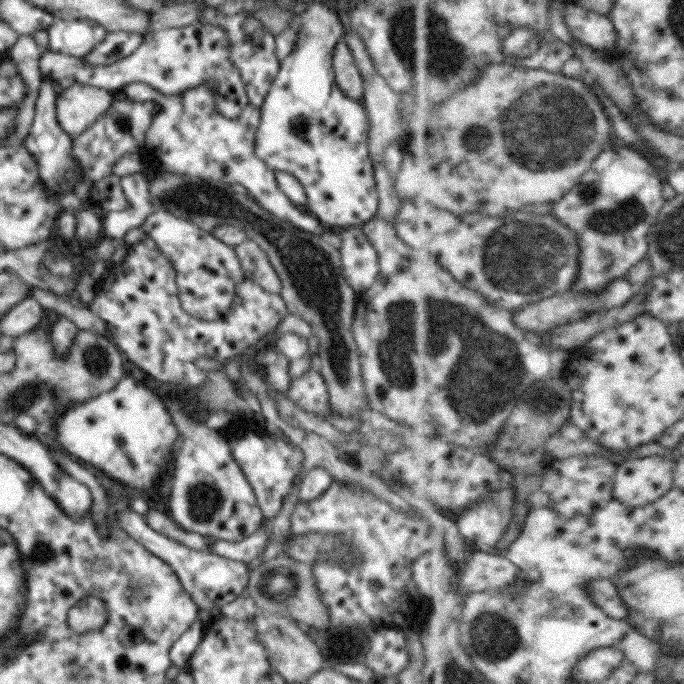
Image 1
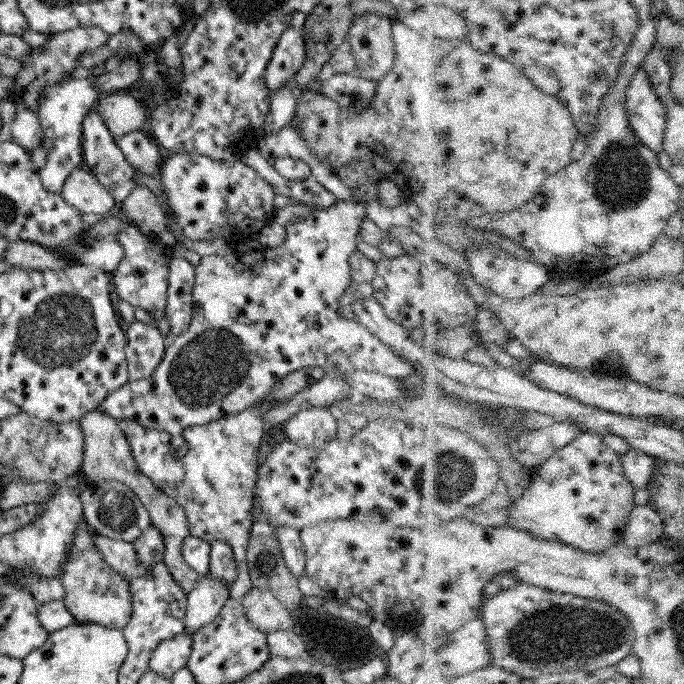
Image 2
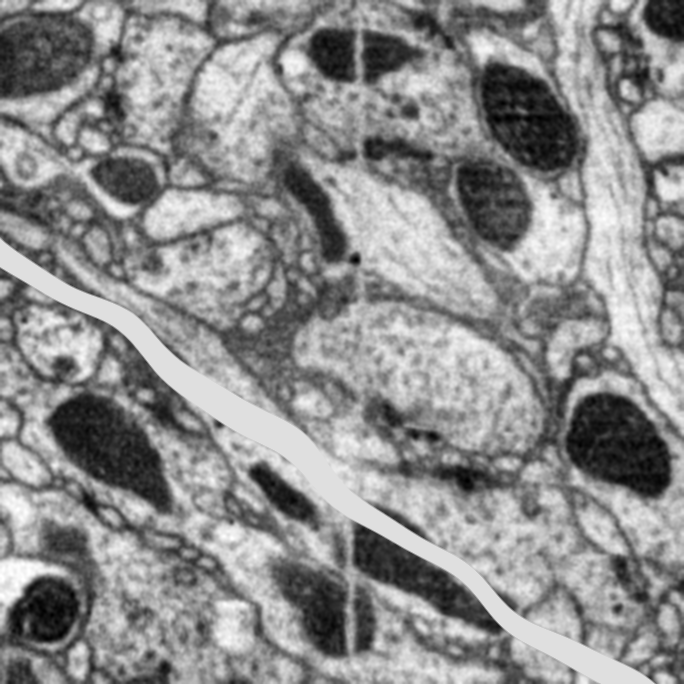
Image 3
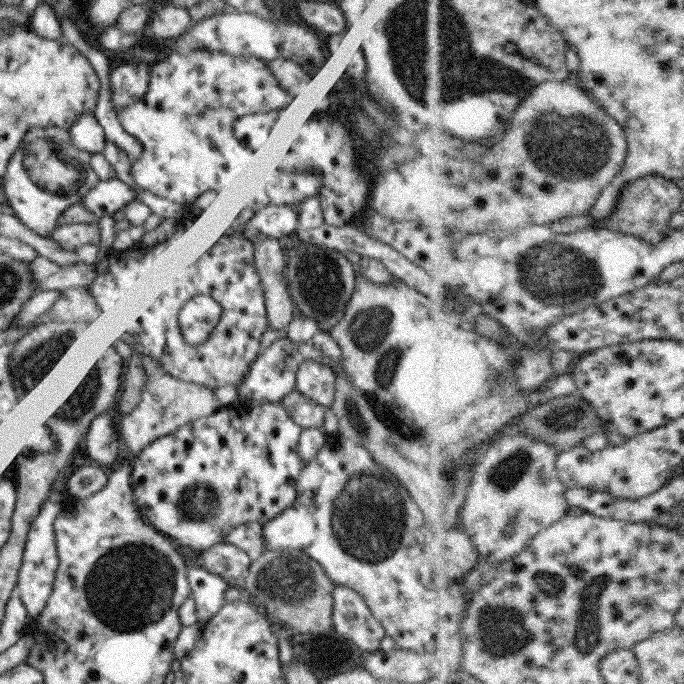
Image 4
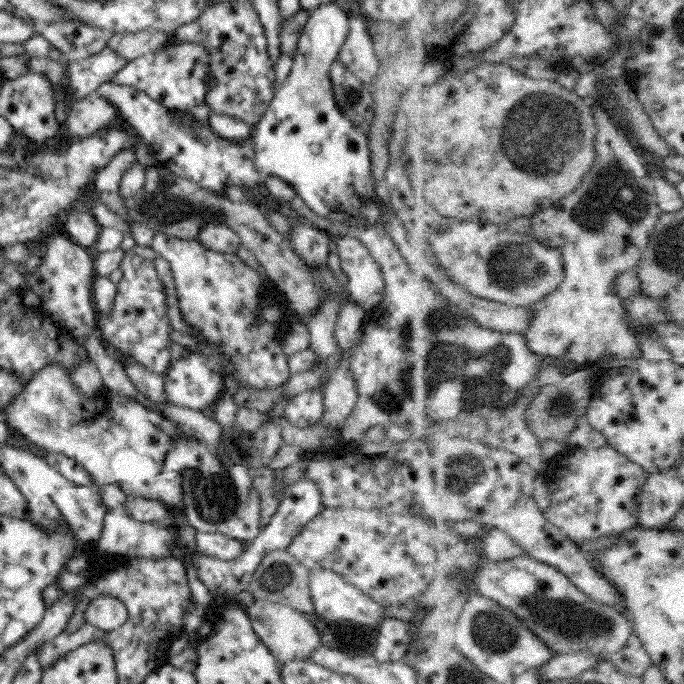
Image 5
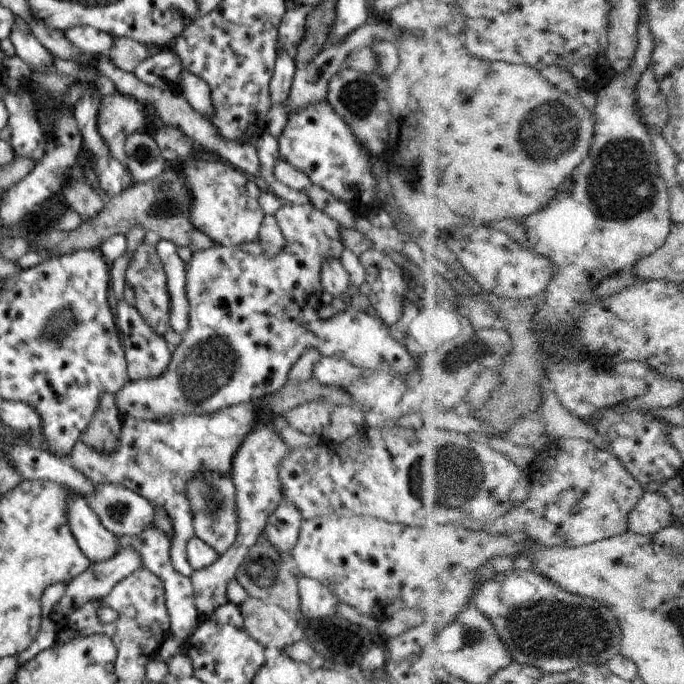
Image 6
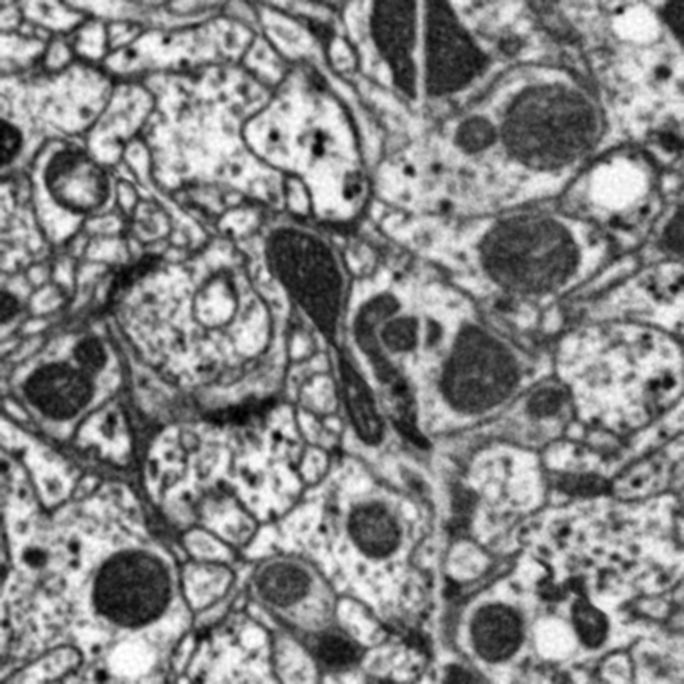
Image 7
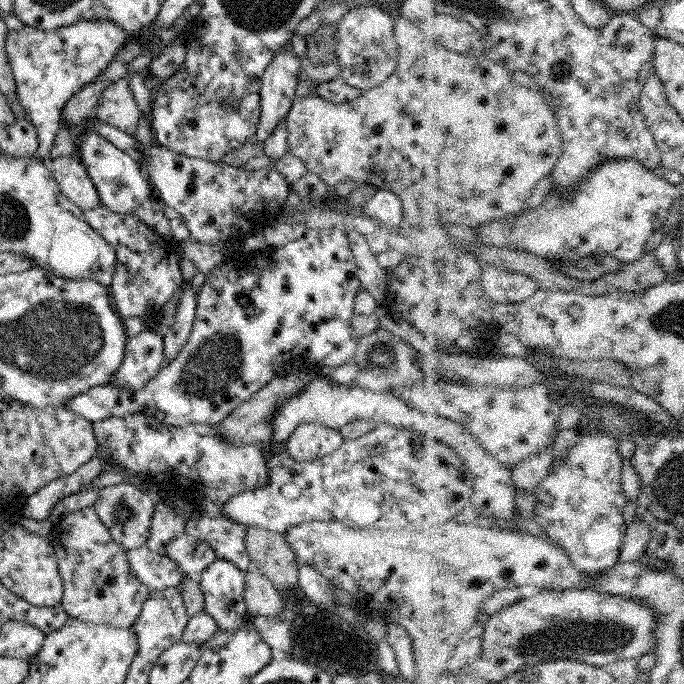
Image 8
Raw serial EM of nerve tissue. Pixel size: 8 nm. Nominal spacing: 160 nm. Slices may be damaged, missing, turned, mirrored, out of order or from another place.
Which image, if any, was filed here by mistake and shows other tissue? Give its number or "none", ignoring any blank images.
3

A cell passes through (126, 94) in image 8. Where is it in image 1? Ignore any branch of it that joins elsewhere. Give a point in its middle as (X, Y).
(79, 107)

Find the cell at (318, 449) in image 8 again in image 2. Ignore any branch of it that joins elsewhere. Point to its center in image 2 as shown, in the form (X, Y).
(316, 427)

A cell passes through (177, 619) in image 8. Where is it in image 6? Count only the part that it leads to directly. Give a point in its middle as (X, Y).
(143, 625)

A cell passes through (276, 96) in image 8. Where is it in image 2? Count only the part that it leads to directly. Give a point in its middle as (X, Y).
(290, 53)

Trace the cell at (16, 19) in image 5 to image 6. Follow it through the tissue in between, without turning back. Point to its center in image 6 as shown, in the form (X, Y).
(0, 20)

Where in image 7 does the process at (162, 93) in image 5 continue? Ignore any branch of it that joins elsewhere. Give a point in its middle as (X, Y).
(223, 40)

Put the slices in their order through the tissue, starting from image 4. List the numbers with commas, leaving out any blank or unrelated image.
4, 7, 1, 5, 6, 2, 8

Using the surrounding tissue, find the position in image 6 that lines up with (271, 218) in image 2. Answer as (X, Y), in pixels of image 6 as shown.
(271, 218)

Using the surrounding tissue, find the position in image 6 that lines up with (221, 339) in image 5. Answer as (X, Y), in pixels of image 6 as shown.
(232, 337)

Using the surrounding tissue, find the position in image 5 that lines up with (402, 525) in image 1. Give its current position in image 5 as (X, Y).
(404, 518)

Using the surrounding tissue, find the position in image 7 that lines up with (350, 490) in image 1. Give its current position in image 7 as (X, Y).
(349, 492)

